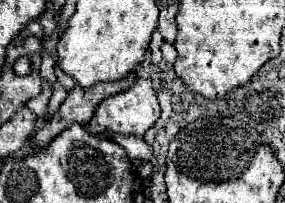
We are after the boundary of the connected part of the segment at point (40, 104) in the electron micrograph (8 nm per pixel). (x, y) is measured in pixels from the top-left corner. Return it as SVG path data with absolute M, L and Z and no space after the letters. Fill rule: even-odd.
M43 83L41 95L35 97L35 99L31 99L29 103L25 103L25 107L27 107L29 111L33 111L35 117L43 117L43 115L47 113L47 103L49 103L49 99L51 99L51 89L49 89L47 83Z

